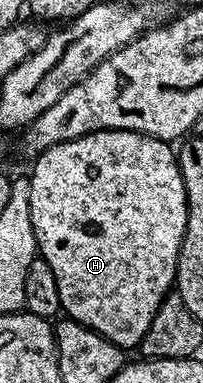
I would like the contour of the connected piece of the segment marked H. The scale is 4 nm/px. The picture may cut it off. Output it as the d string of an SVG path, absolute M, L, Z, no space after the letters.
M102 129L72 141L62 141L34 158L35 170L29 173L31 194L31 222L35 232L35 248L38 256L44 257L53 267L53 275L57 278L57 295L61 295L61 310L70 320L81 323L97 335L109 339L116 347L124 351L142 346L145 331L149 331L149 323L153 323L153 315L157 315L157 307L172 292L177 271L177 259L181 251L181 243L187 226L187 192L181 179L179 158L176 150L168 142L150 137L144 133L134 133L128 129Z

